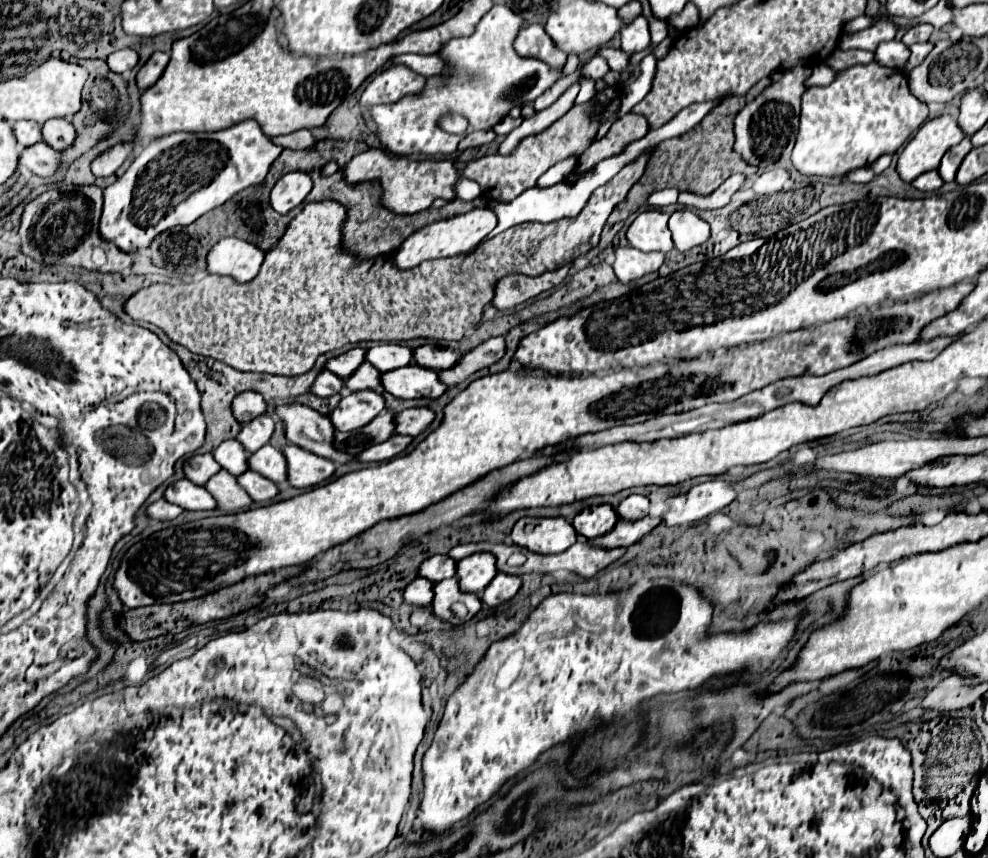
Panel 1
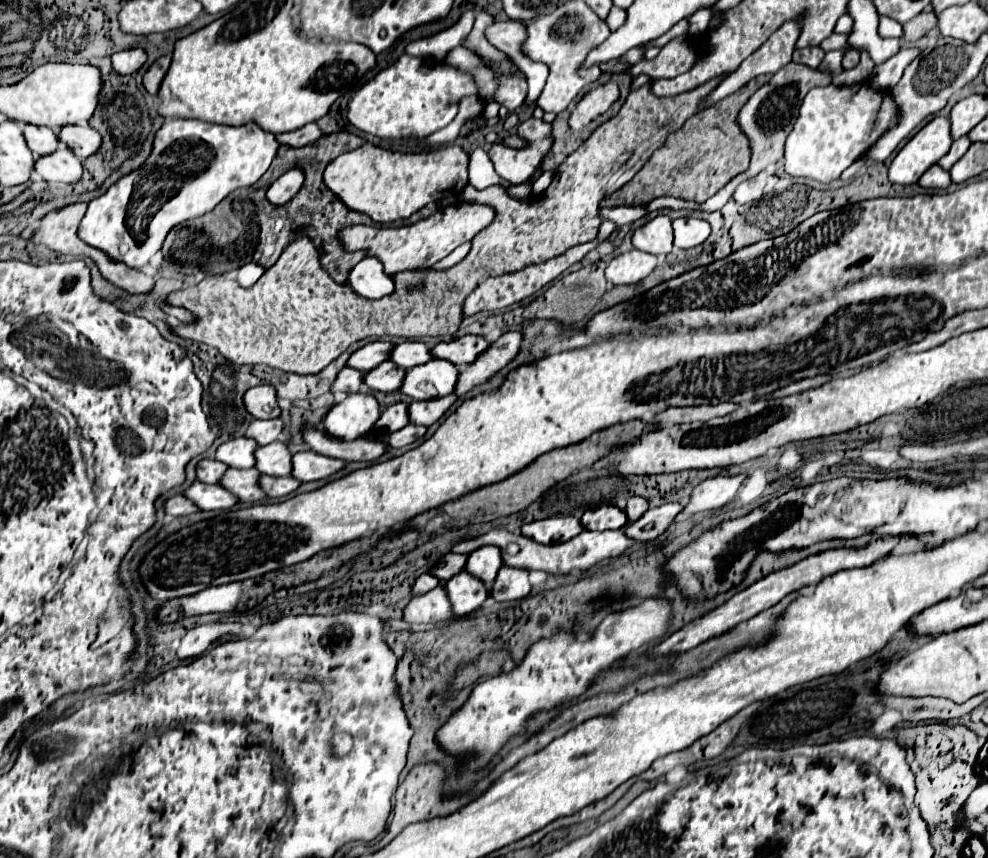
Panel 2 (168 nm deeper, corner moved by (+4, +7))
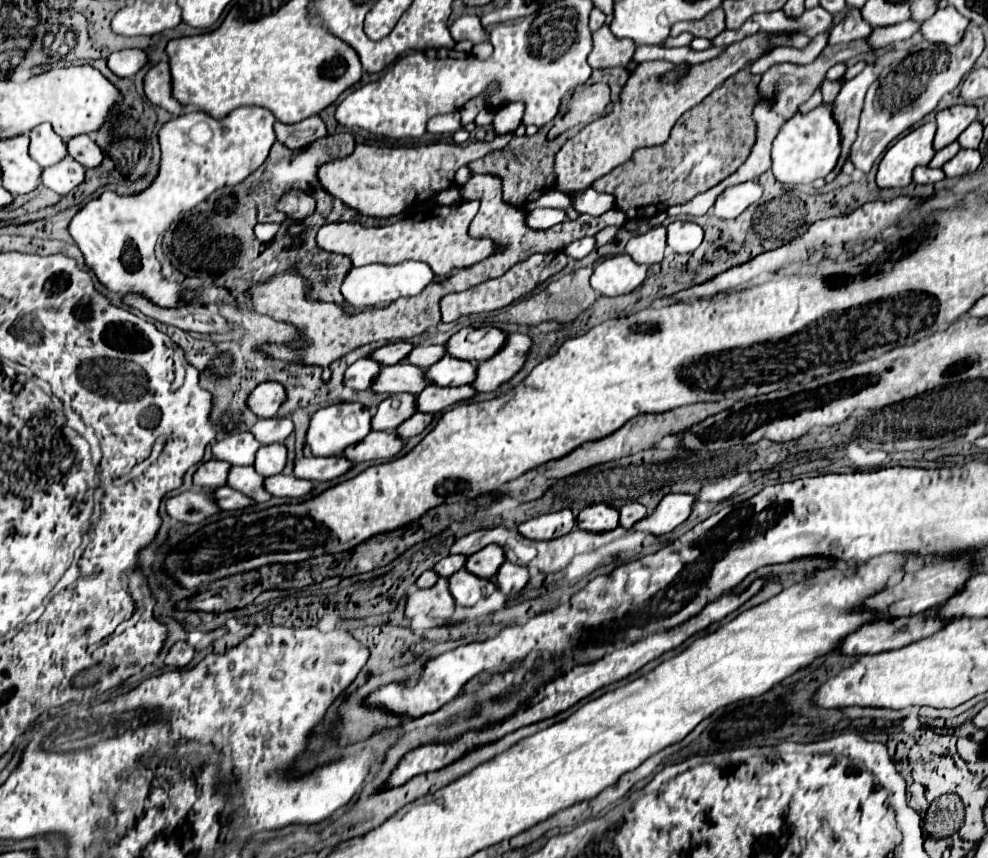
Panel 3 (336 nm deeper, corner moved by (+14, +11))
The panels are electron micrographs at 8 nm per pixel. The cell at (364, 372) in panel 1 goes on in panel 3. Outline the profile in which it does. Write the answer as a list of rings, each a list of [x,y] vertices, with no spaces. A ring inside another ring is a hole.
[[[396,363],[396,365],[382,365],[378,375],[372,381],[374,393],[414,393],[418,395],[422,387],[426,387],[426,379],[422,379],[422,369],[410,363]]]

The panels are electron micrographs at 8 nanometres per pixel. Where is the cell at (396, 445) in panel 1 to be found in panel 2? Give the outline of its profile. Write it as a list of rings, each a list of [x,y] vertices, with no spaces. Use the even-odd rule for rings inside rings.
[[[410,423],[410,425],[406,425],[404,429],[392,433],[392,435],[388,437],[388,445],[390,445],[390,447],[404,447],[404,445],[410,445],[410,443],[414,443],[416,439],[424,437],[426,431],[428,431],[426,427]]]

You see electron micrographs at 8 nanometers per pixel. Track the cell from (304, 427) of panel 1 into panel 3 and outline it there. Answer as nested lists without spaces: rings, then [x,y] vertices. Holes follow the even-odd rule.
[[[370,431],[366,439],[360,443],[354,443],[344,449],[344,457],[350,459],[352,463],[360,461],[386,461],[394,457],[402,449],[404,441],[396,437],[396,433],[386,433],[386,431]]]

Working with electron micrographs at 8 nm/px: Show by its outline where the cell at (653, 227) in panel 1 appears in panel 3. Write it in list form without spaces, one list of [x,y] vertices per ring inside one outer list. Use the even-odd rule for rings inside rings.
[[[664,225],[650,227],[646,233],[634,235],[626,245],[626,253],[636,263],[644,263],[644,265],[660,263],[664,257],[664,251],[666,251],[666,227]]]

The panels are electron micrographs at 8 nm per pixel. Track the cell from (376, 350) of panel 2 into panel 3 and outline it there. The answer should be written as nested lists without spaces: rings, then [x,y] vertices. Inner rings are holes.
[[[396,341],[396,343],[386,343],[378,349],[374,349],[368,357],[380,365],[388,365],[388,363],[398,363],[398,361],[404,361],[406,355],[412,351],[412,343],[406,343],[406,341]]]

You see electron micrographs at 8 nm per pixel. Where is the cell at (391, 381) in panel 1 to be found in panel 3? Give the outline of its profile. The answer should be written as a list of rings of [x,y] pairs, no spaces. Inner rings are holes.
[[[444,355],[440,361],[424,369],[424,377],[438,387],[458,387],[474,381],[474,365],[470,361]]]

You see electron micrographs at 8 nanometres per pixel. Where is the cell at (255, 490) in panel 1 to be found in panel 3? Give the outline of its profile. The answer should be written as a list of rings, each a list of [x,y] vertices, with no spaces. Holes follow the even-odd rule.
[[[278,473],[278,475],[272,475],[272,477],[264,479],[264,489],[270,495],[276,495],[276,497],[300,499],[300,497],[308,495],[308,491],[312,489],[312,483],[296,479],[294,475],[282,475],[282,473]]]

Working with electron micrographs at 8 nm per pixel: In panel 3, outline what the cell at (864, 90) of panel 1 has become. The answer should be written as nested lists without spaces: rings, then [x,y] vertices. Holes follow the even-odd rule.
[[[820,103],[816,109],[808,111],[808,113],[802,113],[802,111],[796,111],[780,129],[780,133],[776,135],[774,139],[774,145],[772,145],[772,173],[778,181],[782,183],[802,183],[802,185],[808,185],[808,183],[814,183],[816,179],[824,179],[838,163],[838,157],[840,157],[840,127],[834,119],[834,113],[832,113],[832,107],[826,105],[826,103]]]

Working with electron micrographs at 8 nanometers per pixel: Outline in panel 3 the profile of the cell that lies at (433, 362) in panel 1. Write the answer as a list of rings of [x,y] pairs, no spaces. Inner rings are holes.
[[[464,327],[456,331],[448,343],[446,353],[456,359],[466,361],[482,361],[490,359],[494,353],[502,349],[502,343],[506,341],[506,333],[496,327]]]

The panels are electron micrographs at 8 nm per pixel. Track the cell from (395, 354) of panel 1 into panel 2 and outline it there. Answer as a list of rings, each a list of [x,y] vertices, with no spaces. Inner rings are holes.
[[[404,341],[404,343],[398,343],[392,349],[390,359],[398,367],[412,369],[412,367],[418,367],[418,365],[428,363],[428,359],[432,359],[432,353],[430,353],[430,347],[426,343],[420,343],[420,341]]]

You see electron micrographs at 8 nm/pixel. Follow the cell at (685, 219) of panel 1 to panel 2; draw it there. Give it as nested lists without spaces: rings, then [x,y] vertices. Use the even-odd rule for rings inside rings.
[[[680,217],[674,219],[674,245],[678,249],[692,249],[702,245],[710,235],[710,225],[702,219],[694,217]]]

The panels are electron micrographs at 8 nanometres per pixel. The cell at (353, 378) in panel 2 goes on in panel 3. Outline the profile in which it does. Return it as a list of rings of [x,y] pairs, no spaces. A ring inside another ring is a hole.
[[[358,359],[356,363],[352,363],[346,373],[344,373],[344,385],[354,389],[354,391],[362,391],[368,389],[376,371],[380,369],[380,365],[372,359]]]

